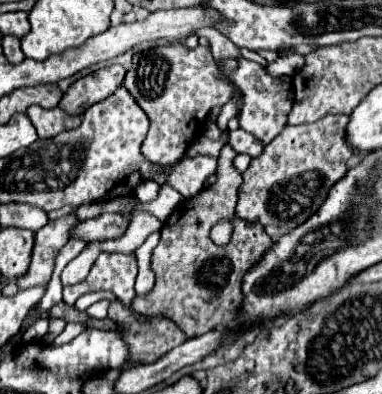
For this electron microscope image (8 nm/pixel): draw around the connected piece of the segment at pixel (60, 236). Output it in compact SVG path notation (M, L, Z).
M64 216L60 220L50 220L44 228L36 232L36 244L32 252L30 270L16 280L20 290L28 290L34 286L46 286L50 282L54 270L54 258L58 250L70 240L68 232L78 220L74 216Z

